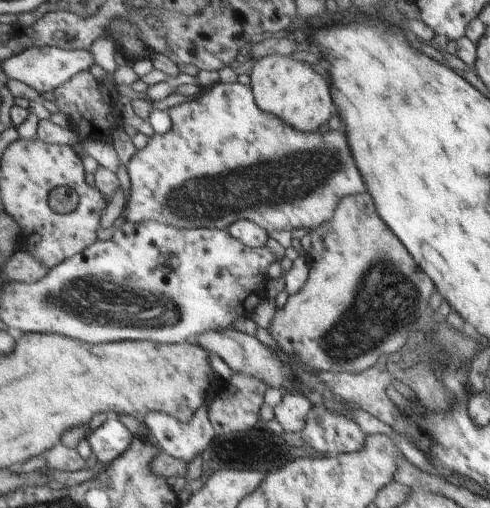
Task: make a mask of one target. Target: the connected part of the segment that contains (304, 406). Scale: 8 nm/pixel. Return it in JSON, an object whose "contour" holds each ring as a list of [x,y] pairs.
{"contour":[[[285,393],[282,402],[273,410],[275,418],[285,431],[302,431],[305,428],[307,415],[315,407],[302,393]]]}

